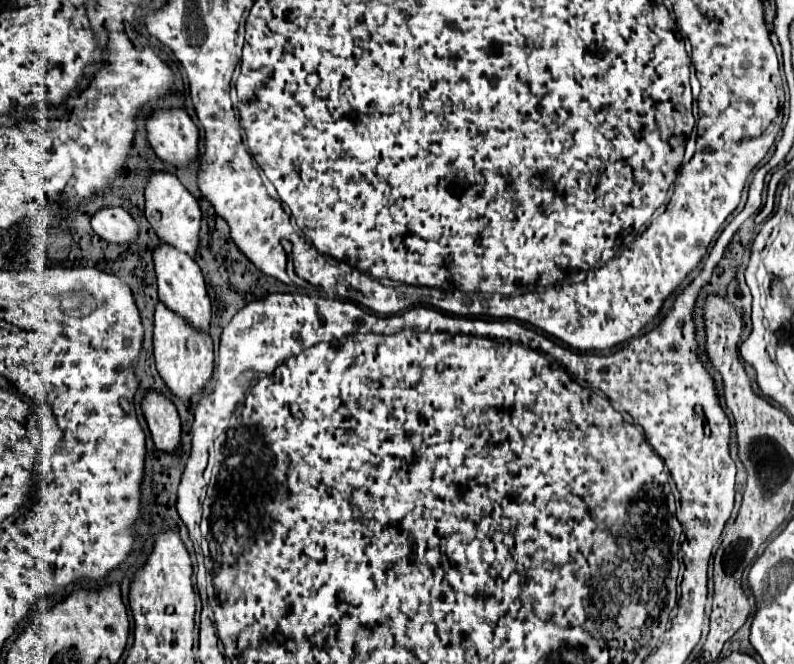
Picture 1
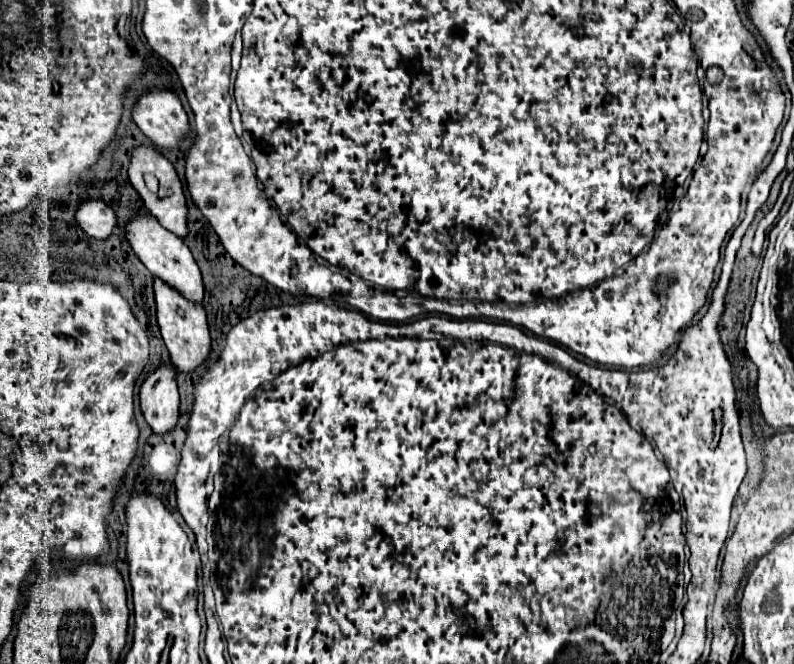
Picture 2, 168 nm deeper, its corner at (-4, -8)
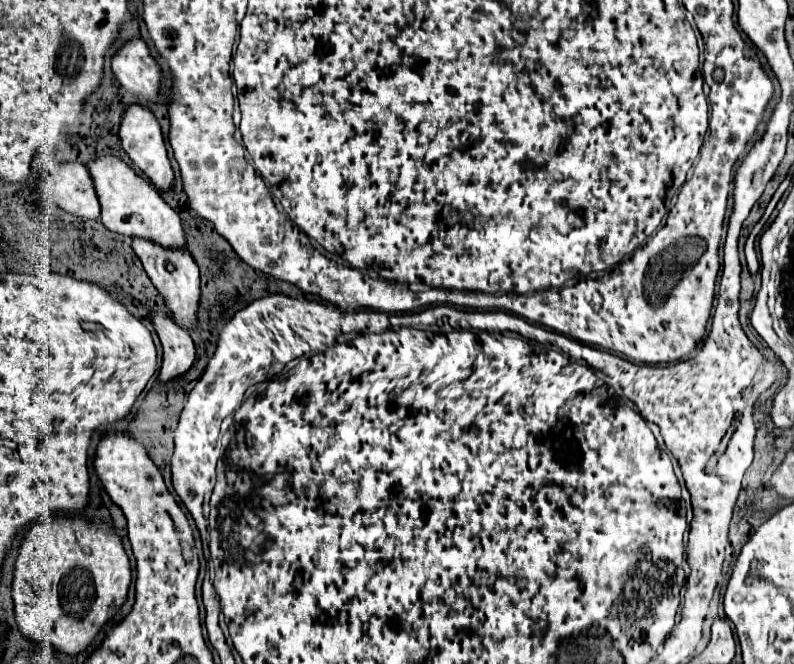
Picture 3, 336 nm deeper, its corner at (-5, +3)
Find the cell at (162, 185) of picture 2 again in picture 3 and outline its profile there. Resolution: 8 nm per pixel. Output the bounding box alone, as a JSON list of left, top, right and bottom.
[120,106,174,192]

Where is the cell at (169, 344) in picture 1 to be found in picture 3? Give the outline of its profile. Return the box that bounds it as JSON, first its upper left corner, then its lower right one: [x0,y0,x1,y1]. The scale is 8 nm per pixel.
[132,238,200,332]

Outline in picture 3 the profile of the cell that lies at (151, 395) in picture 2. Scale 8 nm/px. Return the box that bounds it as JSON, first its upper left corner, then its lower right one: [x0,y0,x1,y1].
[152,312,196,384]

